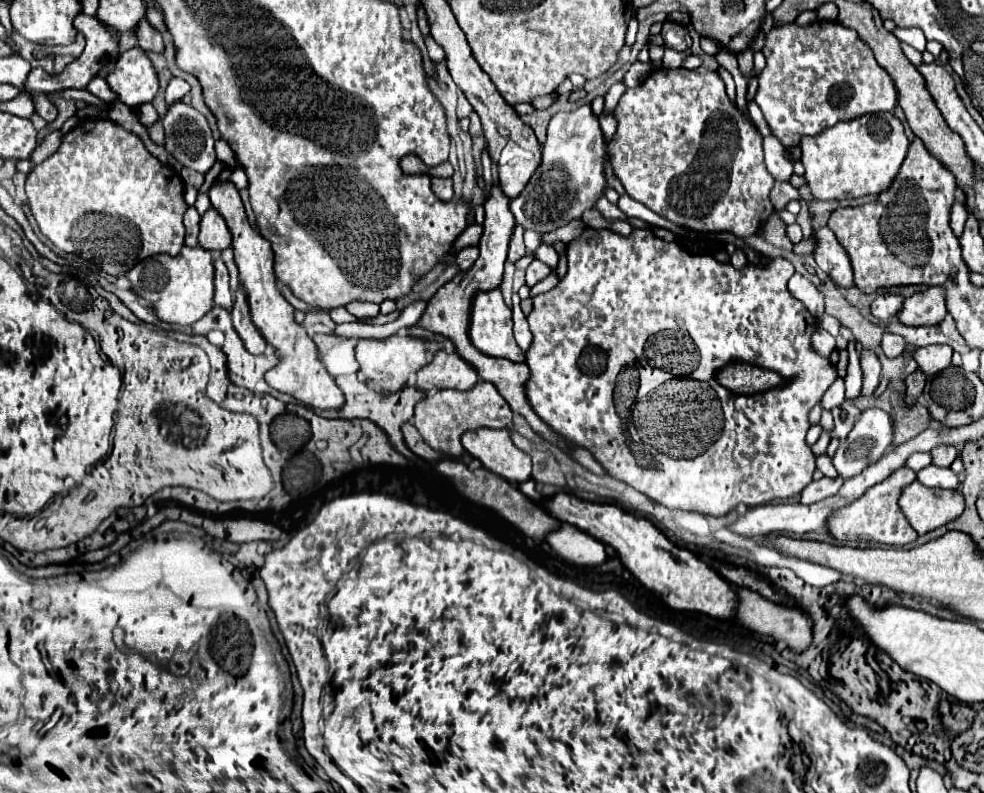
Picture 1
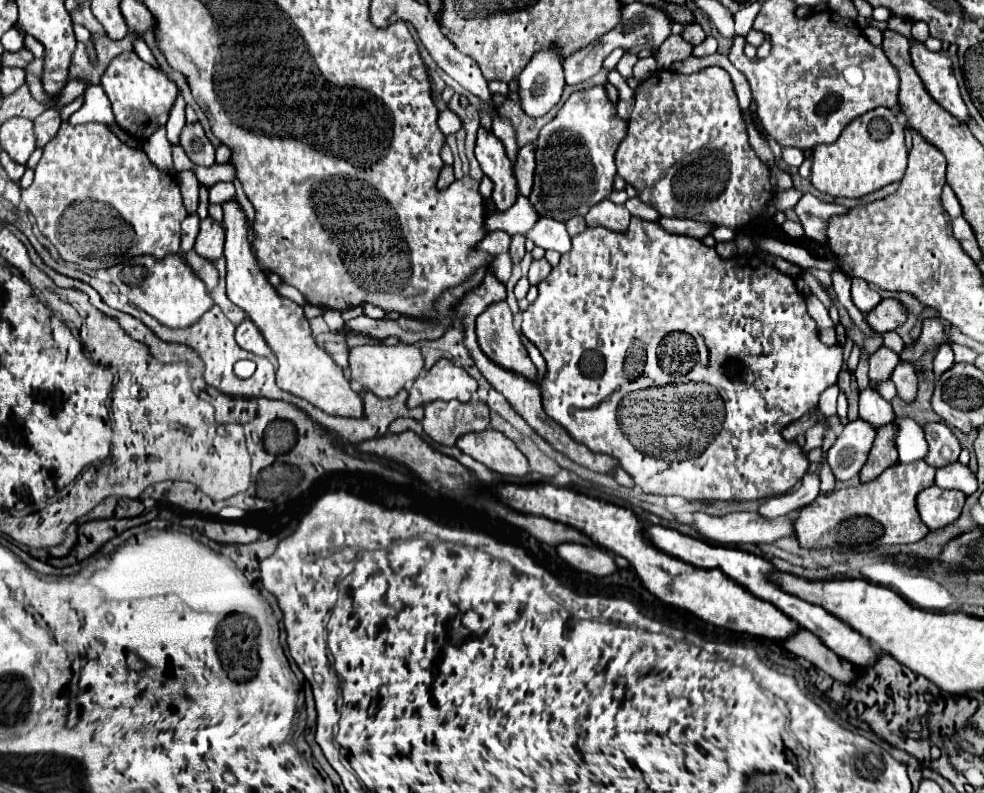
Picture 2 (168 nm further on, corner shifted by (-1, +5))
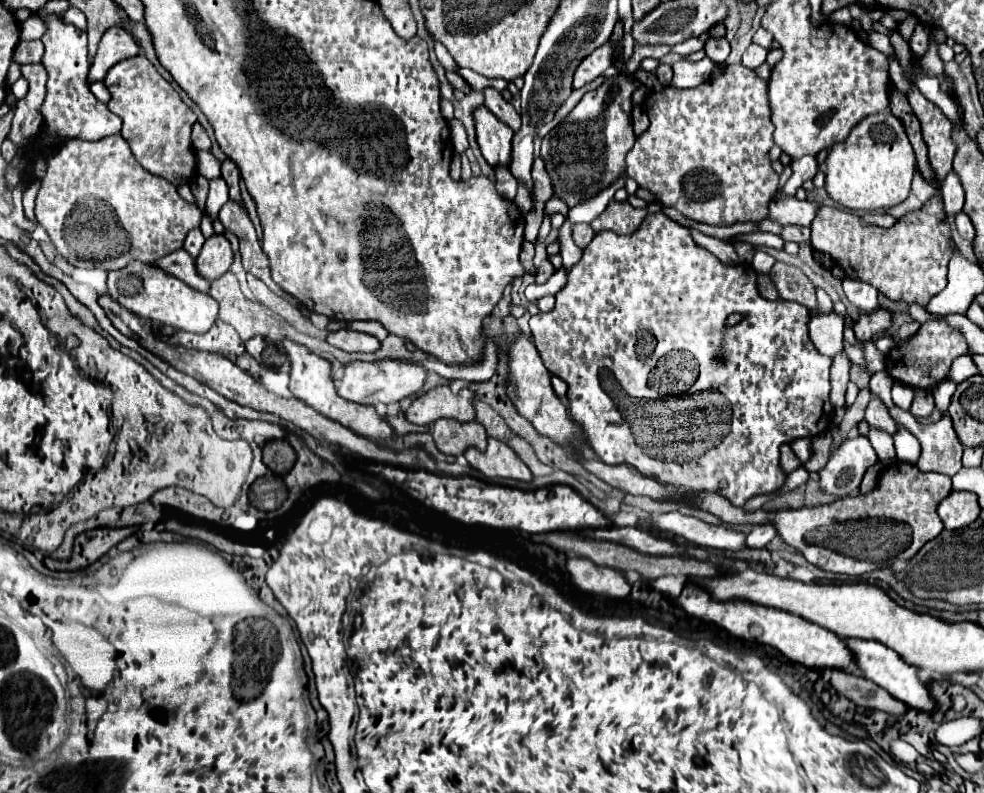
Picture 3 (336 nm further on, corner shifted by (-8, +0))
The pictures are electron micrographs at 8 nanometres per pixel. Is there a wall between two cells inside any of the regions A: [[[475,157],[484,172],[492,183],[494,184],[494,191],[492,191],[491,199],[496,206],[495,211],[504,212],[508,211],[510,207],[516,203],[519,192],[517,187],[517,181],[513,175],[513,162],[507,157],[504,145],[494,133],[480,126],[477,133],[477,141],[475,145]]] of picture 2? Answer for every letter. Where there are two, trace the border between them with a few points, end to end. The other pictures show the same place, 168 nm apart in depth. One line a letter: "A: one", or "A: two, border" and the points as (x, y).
A: one

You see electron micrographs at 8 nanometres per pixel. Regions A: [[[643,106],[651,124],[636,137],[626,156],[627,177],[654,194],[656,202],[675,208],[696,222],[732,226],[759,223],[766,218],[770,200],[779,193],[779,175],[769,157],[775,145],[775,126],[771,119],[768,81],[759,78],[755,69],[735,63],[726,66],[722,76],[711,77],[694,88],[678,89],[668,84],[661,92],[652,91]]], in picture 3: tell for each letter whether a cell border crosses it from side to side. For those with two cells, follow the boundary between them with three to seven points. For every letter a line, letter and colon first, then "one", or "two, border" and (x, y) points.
A: one

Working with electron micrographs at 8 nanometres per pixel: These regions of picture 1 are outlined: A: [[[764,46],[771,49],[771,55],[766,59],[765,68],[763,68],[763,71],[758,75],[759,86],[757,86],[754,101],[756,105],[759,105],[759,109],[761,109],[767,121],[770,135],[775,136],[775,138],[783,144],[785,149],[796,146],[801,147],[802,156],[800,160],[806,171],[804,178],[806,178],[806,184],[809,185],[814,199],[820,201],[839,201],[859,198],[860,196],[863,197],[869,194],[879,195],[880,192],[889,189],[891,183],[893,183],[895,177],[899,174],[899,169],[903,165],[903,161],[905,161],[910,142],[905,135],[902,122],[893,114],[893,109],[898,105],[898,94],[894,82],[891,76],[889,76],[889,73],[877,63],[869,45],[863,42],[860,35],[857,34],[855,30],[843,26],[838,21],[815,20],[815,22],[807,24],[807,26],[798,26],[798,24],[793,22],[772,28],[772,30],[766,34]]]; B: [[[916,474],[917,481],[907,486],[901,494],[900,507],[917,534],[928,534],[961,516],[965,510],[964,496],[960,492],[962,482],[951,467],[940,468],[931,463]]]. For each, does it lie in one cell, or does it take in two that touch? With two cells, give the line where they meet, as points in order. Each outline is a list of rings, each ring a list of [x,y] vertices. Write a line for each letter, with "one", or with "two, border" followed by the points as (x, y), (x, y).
A: two, border (892, 112), (865, 113), (847, 121), (840, 121), (821, 133), (805, 136), (800, 145)
B: two, border (917, 481), (930, 487), (959, 491)

